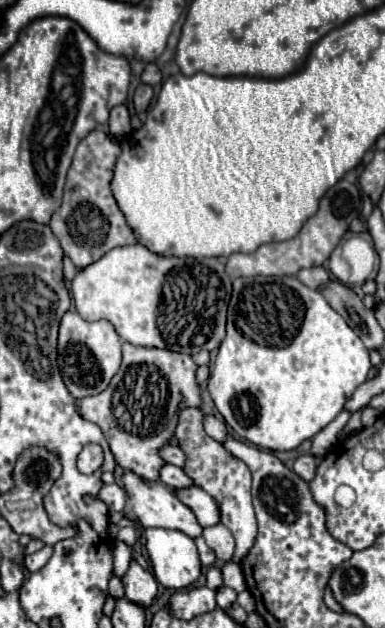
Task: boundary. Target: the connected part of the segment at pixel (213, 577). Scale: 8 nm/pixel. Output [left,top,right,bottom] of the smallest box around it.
[206,567,222,589]

